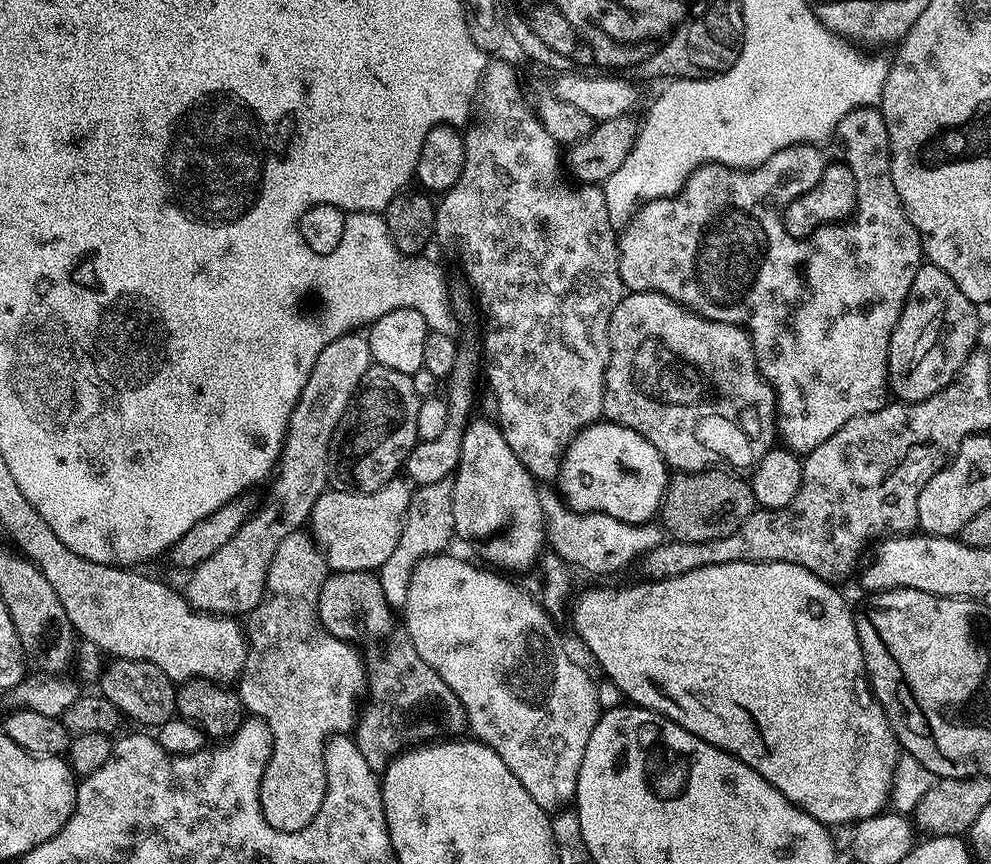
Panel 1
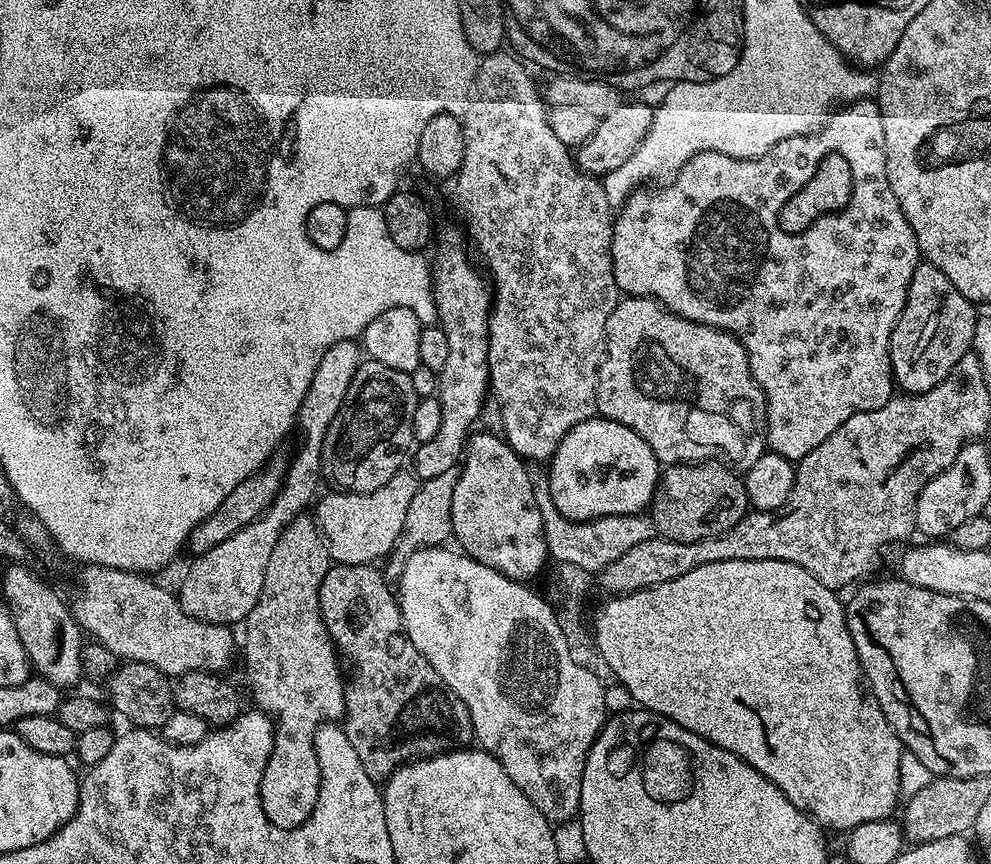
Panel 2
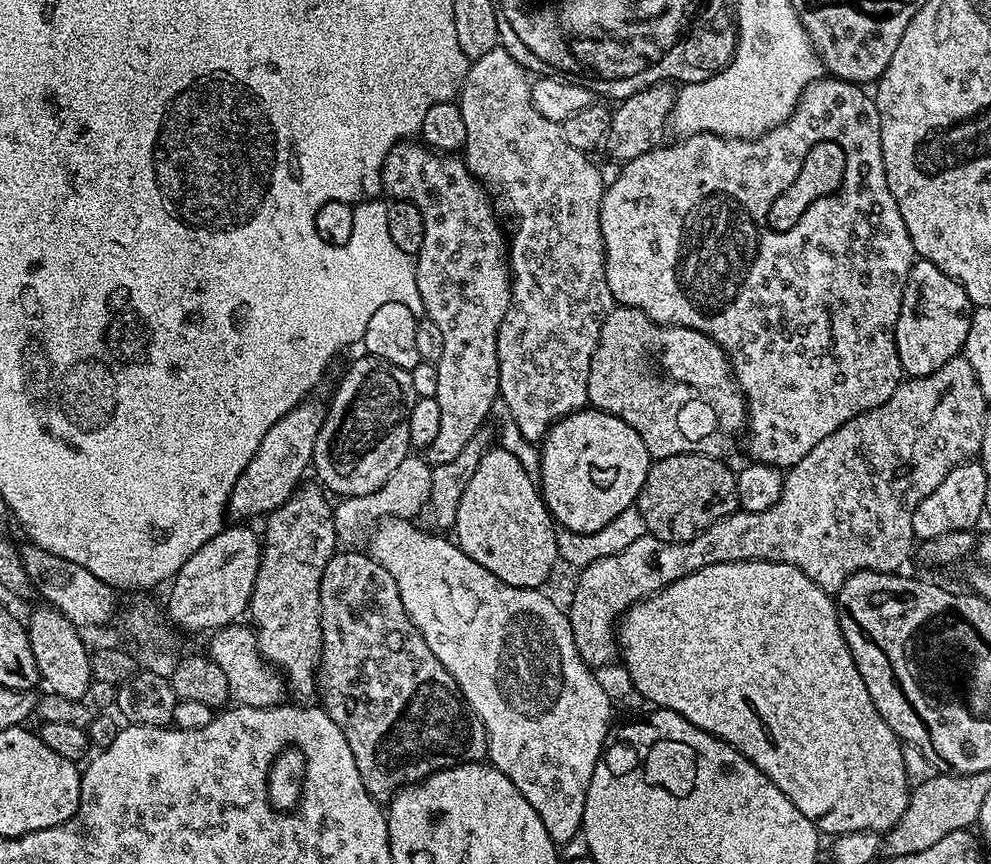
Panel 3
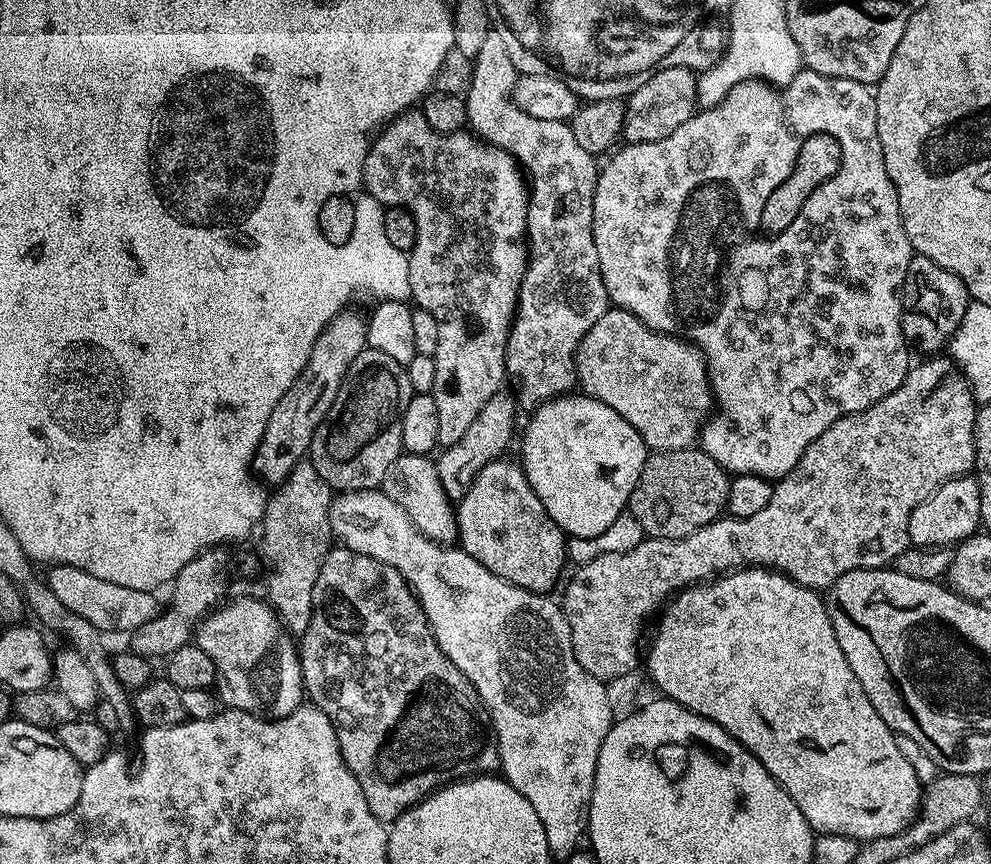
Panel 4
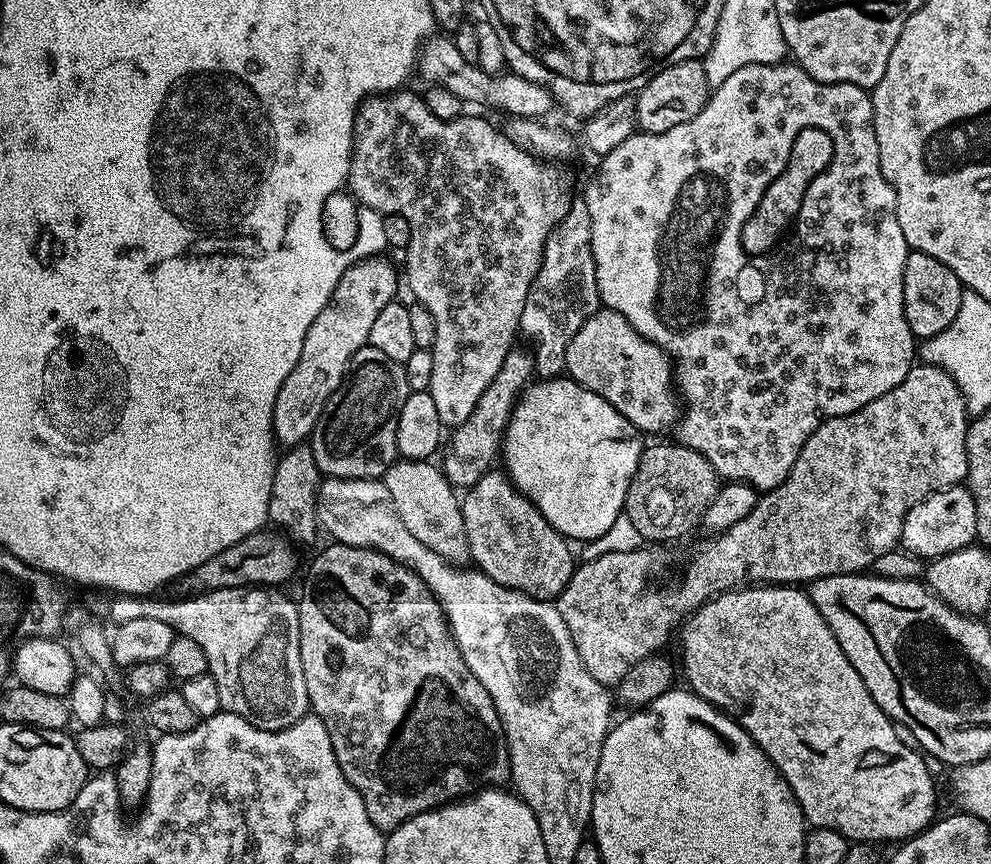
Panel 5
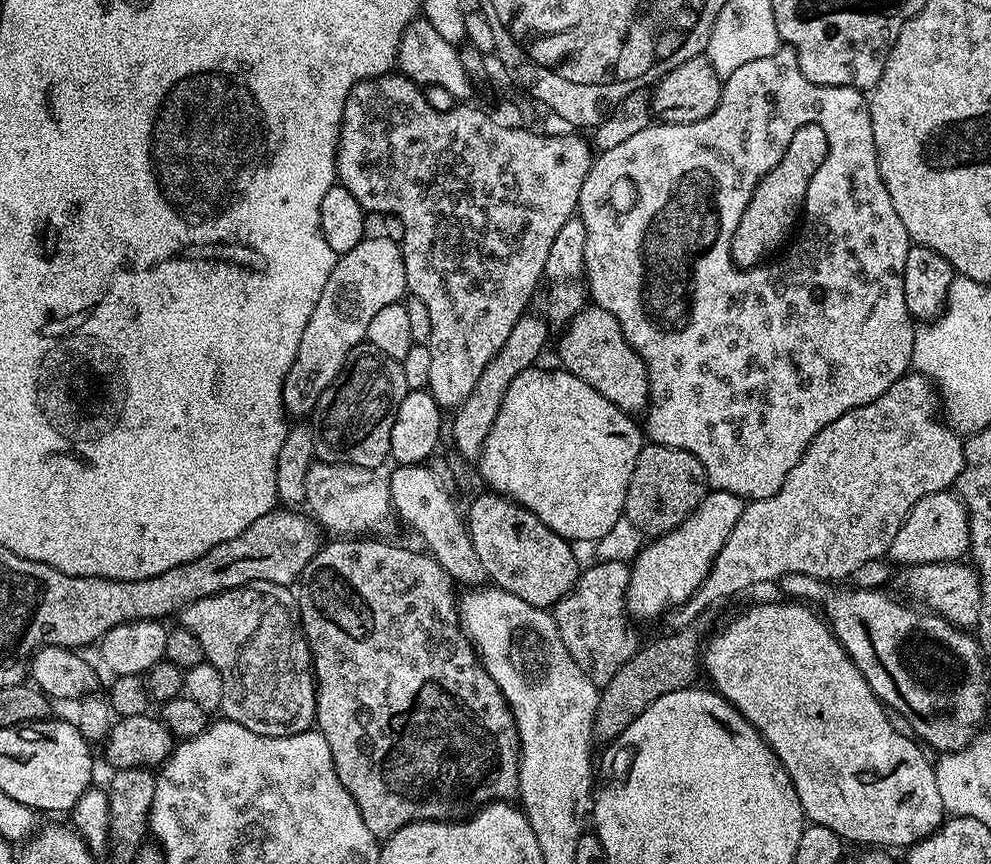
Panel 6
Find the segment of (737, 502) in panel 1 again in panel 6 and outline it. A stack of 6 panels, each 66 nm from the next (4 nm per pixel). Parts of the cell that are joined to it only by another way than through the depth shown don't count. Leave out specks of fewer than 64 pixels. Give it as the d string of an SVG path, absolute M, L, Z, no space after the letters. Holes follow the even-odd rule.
M648 442L640 449L638 462L634 462L634 474L630 474L623 519L634 522L645 537L663 536L680 525L704 501L705 495L704 467L694 454Z

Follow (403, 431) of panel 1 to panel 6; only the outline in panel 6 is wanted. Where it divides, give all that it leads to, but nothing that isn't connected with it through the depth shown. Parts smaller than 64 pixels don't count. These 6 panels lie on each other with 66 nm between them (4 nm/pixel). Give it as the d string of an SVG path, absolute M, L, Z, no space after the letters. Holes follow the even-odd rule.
M367 342L354 346L334 382L318 398L314 413L314 431L316 433L316 460L330 464L353 464L359 468L379 469L380 463L391 457L390 430L394 430L394 418L398 418L398 406L402 398L410 391L406 386L406 374L402 374L400 361L382 354L378 346Z

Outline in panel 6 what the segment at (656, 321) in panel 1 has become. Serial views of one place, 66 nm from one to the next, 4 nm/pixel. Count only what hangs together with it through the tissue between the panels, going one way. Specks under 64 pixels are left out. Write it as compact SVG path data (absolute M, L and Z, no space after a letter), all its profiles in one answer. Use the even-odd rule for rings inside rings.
M585 306L571 321L560 336L560 360L563 371L582 378L602 398L614 402L629 414L643 413L648 407L648 371L642 358L626 342L618 318L610 310Z

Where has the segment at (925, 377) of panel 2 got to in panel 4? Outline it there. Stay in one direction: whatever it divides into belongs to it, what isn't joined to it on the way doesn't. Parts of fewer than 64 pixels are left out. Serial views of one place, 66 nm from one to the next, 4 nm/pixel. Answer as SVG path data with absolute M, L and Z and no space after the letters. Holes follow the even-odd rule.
M913 255L906 270L904 291L900 301L900 321L904 338L920 354L936 354L949 347L952 335L966 314L970 297L966 286L950 270L942 270L930 258Z

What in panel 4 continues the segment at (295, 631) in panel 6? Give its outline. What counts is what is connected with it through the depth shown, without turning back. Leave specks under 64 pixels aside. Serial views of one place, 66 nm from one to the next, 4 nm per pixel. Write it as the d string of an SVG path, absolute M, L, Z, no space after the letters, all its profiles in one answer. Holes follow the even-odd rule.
M53 564L47 569L46 583L48 588L78 618L86 618L90 626L97 628L101 634L108 632L125 632L131 634L137 628L161 615L162 604L159 604L153 593L146 590L130 590L130 586L117 586L114 582L102 582L102 578L94 578L94 574L86 574L86 570L78 570L74 566ZM244 596L241 600L230 600L221 603L200 621L194 633L194 643L206 650L210 662L214 662L215 687L220 688L218 700L225 709L242 710L261 720L280 720L301 707L306 696L297 645L288 641L289 633L267 599Z

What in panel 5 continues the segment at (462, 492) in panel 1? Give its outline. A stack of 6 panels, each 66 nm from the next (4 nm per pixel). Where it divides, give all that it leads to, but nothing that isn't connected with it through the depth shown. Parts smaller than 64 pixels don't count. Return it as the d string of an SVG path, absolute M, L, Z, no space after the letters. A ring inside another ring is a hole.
M489 470L482 478L478 478L478 482L474 487L467 489L467 491L463 493L460 509L462 510L462 518L466 522L466 542L470 542L470 554L472 555L471 563L475 565L479 571L486 573L494 582L498 582L510 590L518 590L522 594L533 596L535 600L555 601L556 597L559 596L561 590L567 586L572 577L574 571L572 556L574 560L574 552L571 552L571 550L568 549L570 544L564 535L558 530L554 530L554 526L550 526L550 522L546 522L546 518L542 518L542 514L539 510L537 510L537 508L535 508L535 506L533 506L533 504L531 504L531 502L514 487L511 480L508 479L503 471Z

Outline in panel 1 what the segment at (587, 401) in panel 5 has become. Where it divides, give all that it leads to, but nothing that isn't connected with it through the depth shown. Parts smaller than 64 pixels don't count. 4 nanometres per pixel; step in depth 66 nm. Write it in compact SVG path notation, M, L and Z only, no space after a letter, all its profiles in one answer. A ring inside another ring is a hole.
M597 422L582 429L565 449L559 484L559 495L576 512L601 512L627 524L646 524L661 511L670 469L642 434L621 424Z

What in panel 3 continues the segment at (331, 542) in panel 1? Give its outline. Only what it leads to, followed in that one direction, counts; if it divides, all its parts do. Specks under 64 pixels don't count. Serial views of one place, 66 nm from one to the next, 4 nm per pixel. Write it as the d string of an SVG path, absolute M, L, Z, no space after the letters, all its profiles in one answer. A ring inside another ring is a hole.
M409 454L402 458L402 463L395 468L394 474L386 478L386 482L368 496L349 496L339 501L332 510L331 531L336 531L336 536L344 546L360 546L369 539L370 529L374 522L381 518L412 518L418 510L423 509L428 503L430 482L432 481L432 468L427 459L420 460L416 454Z

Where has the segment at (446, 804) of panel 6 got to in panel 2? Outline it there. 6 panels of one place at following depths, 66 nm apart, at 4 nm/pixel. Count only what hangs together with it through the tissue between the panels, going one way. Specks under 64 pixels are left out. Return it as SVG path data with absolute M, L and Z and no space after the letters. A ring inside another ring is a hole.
M333 563L332 569L325 574L320 580L320 604L318 603L318 611L320 617L324 620L325 633L332 639L332 643L339 655L352 667L352 676L350 672L350 679L347 681L344 690L344 715L342 717L342 727L346 735L350 738L350 746L354 746L358 758L362 761L362 767L365 768L366 774L372 780L377 782L387 781L388 777L392 775L396 769L409 763L413 760L423 760L430 756L439 756L442 752L450 752L459 750L465 746L471 745L474 740L474 733L472 730L472 723L470 722L470 714L466 710L466 706L456 695L445 688L443 684L436 679L436 671L434 666L430 666L430 662L426 662L426 658L422 658L422 654L418 654L418 650L408 641L408 637L402 631L400 623L400 605L397 597L388 589L389 581L386 579L385 573L380 572L379 567L372 564L338 564Z

